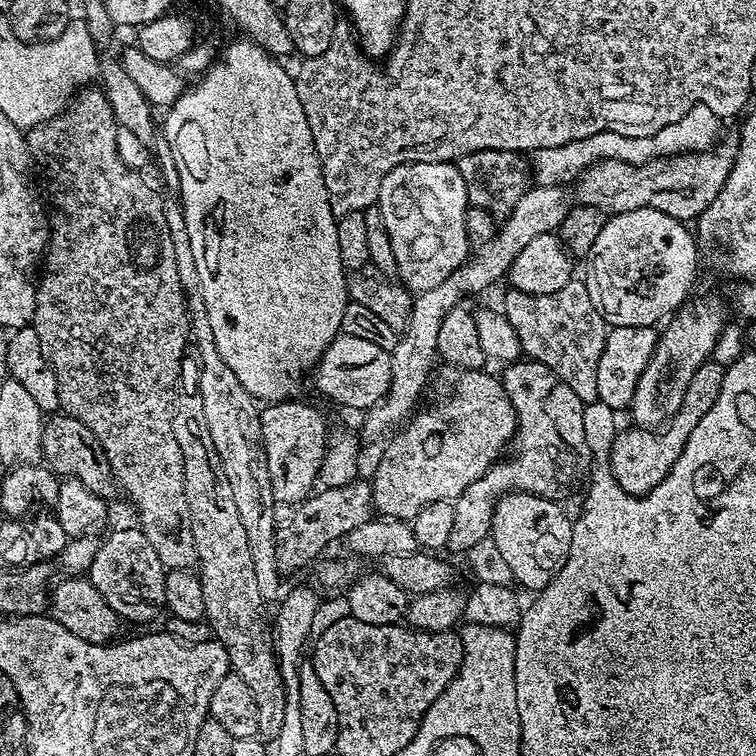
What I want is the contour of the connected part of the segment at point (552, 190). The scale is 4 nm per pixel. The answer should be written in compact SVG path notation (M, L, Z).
M562 186L529 187L522 198L515 203L514 210L497 229L493 238L484 248L464 264L454 270L449 278L440 282L434 289L419 293L411 308L410 322L407 330L401 335L392 355L392 378L389 391L378 405L365 411L362 422L362 434L370 442L387 437L397 429L414 411L420 394L423 392L432 372L432 364L437 361L438 333L442 320L456 305L459 305L466 294L478 294L499 279L502 280L512 268L514 259L530 244L531 239L540 234L557 231L566 214L572 207L568 191Z

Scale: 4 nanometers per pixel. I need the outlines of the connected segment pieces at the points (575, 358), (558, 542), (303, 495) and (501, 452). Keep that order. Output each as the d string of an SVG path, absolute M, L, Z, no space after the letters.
M574 278L562 286L562 290L554 290L554 294L526 294L508 290L502 313L517 332L520 351L527 359L550 366L550 370L554 370L554 374L558 374L558 378L562 378L562 382L578 394L585 406L597 403L598 358L602 358L610 326L596 309L583 279Z
M508 492L496 504L490 539L498 546L499 553L510 566L513 581L521 589L529 588L532 594L538 594L562 570L566 558L570 554L572 541L572 520L560 509L561 505L554 500L547 500L541 496L532 496L529 492Z
M300 398L277 400L261 407L260 421L273 498L281 505L298 506L312 495L320 480L320 467L330 443L328 424L314 405L303 404Z
M488 370L457 371L455 375L456 377L452 380L452 389L450 389L437 404L430 405L425 412L421 412L421 410L417 411L415 415L407 421L407 424L401 427L399 431L387 441L389 444L385 446L384 453L381 454L380 461L376 464L376 473L370 476L372 507L381 517L389 520L406 520L411 522L418 514L418 510L422 510L422 506L430 506L430 502L442 502L443 500L455 502L462 494L462 490L466 490L466 486L470 486L470 482L478 482L478 478L482 478L482 474L486 474L486 470L490 470L490 466L501 459L501 457L505 455L506 449L511 445L512 437L516 435L516 411L510 398L506 394L503 383L501 383L497 377L495 380L495 378L488 373Z

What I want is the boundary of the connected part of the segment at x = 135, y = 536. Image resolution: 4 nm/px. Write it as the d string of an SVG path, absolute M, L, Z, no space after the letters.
M139 527L120 528L117 532L109 534L105 540L99 541L99 548L94 554L93 564L89 566L86 578L94 586L94 590L98 590L98 594L102 594L102 598L106 598L106 602L115 610L121 621L128 622L133 620L136 624L144 624L147 620L152 620L161 611L165 611L164 591L166 590L166 569L158 558L157 551L150 546L149 539L140 532Z

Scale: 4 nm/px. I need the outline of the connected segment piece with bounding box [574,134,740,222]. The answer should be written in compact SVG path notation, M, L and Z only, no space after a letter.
M725 135L715 146L706 152L684 152L680 155L651 160L647 164L627 164L624 161L602 160L592 164L579 179L575 181L574 200L576 204L598 206L606 214L629 212L639 208L662 210L662 214L670 214L670 218L681 222L699 221L700 215L707 210L710 202L722 194L722 186L726 186L726 178L730 178L730 170L736 161L740 149L739 135Z

